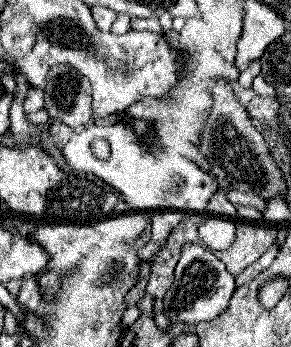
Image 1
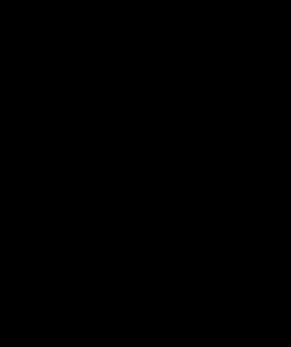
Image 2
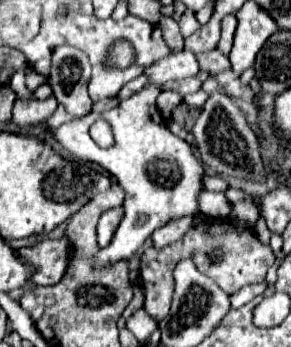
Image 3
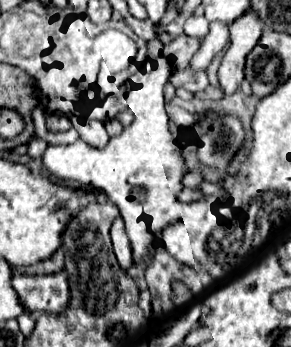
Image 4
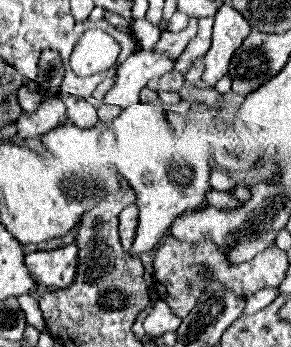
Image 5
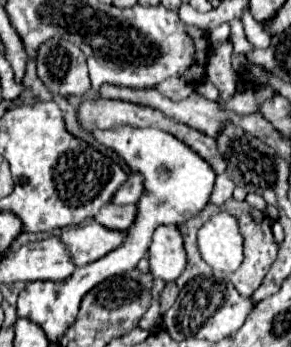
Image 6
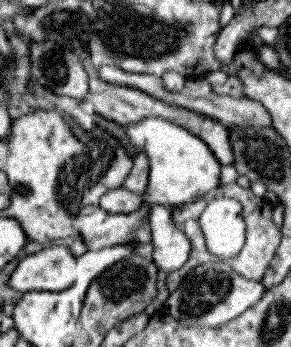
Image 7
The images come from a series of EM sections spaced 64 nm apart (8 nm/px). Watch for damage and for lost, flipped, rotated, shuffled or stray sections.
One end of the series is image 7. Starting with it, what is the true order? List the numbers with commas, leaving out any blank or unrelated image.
7, 6, 1, 3, 5, 4

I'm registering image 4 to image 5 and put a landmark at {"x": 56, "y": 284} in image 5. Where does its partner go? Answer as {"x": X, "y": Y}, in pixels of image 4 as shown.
{"x": 55, "y": 309}

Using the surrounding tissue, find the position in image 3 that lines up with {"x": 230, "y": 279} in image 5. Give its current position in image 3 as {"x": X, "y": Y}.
{"x": 210, "y": 277}

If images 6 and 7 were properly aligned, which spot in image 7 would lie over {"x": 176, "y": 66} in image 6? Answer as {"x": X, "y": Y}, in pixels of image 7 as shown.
{"x": 177, "y": 54}

